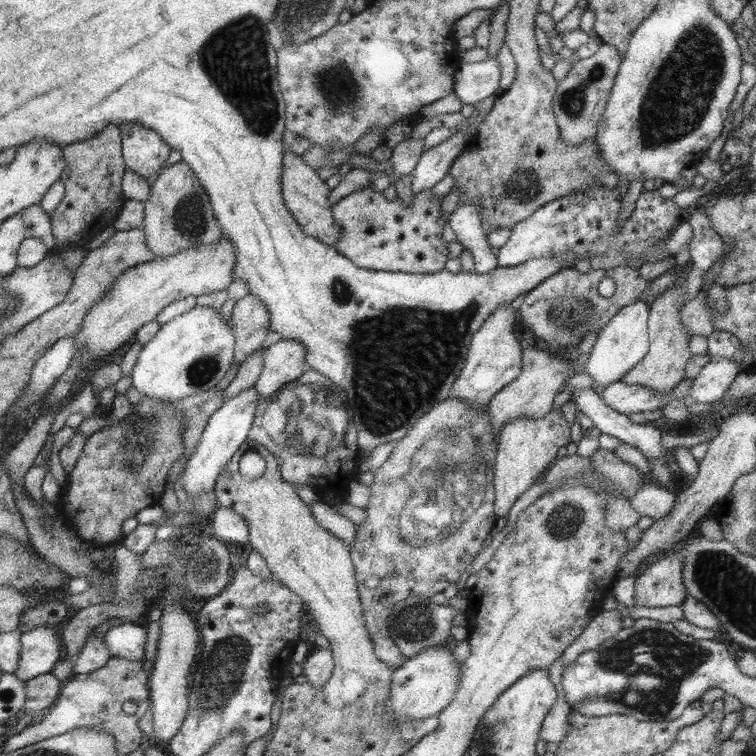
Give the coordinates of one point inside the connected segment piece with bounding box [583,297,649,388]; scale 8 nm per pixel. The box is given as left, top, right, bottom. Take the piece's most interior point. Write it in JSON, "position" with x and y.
{"position":[623,341]}

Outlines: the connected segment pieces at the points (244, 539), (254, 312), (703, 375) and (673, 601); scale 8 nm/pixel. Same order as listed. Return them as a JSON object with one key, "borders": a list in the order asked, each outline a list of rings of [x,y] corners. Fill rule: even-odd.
{"borders":[[[[219,506],[214,512],[206,530],[212,538],[225,544],[238,543],[242,545],[248,542],[247,524],[239,514]]],[[[247,293],[235,301],[229,324],[235,342],[231,364],[239,365],[261,346],[269,330],[267,310],[263,307],[263,302],[259,302],[259,298]]],[[[731,358],[707,361],[691,381],[689,395],[697,404],[712,403],[716,406],[738,372],[739,368]]],[[[676,550],[655,555],[655,560],[645,566],[645,570],[636,578],[633,601],[635,605],[646,607],[679,606],[688,596],[682,582],[683,562]]]]}

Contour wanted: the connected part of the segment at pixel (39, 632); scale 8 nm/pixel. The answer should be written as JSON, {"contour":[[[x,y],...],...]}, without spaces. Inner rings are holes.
{"contour":[[[39,622],[35,628],[21,632],[17,669],[13,676],[26,681],[50,673],[63,655],[61,645],[59,627],[56,626],[41,627]]]}

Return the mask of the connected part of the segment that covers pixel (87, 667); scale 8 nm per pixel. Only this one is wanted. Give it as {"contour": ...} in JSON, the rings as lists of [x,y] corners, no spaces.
{"contour":[[[94,628],[87,634],[83,647],[72,663],[73,672],[75,674],[85,674],[92,670],[102,668],[111,658],[105,647],[104,636],[98,637],[94,633]]]}

